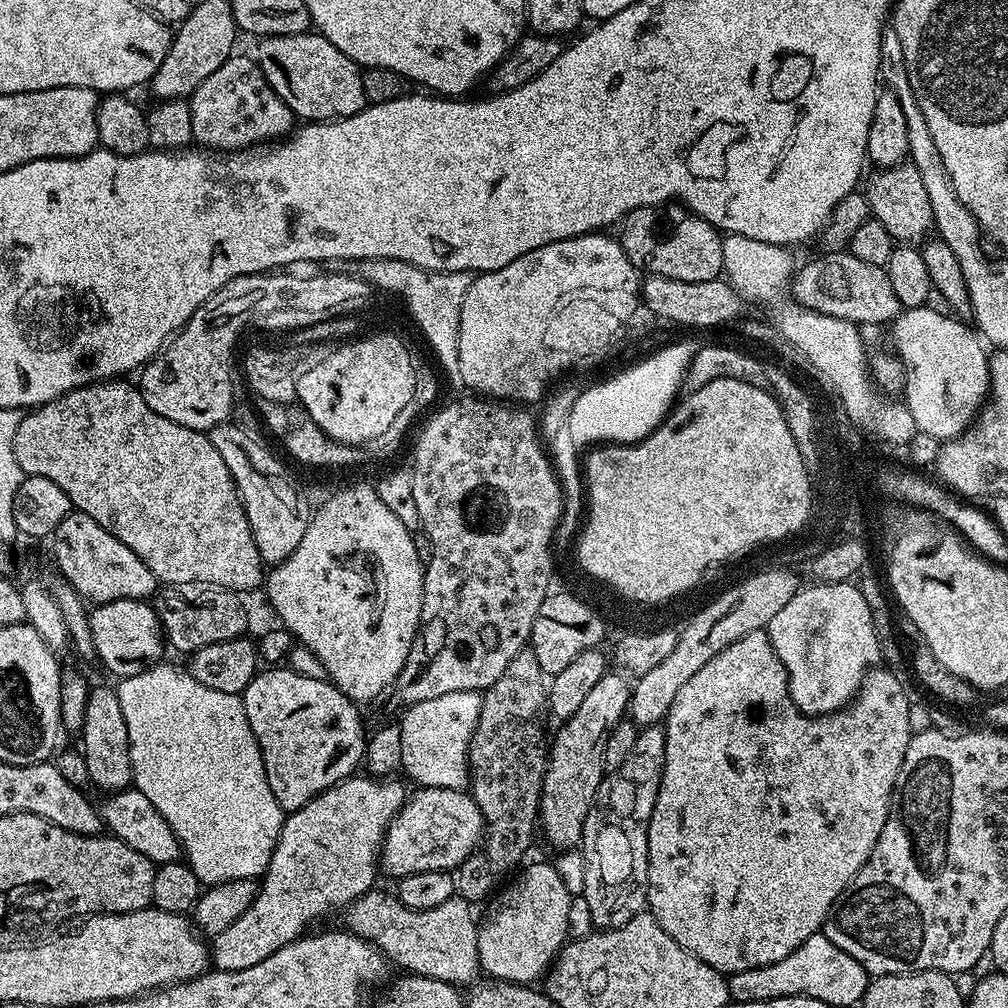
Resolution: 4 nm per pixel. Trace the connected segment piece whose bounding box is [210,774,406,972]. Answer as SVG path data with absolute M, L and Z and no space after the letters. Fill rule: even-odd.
M353 774L340 780L332 788L319 792L306 806L297 812L287 813L278 834L278 842L272 851L268 870L258 884L258 891L250 910L238 918L238 922L226 926L222 934L211 937L210 964L218 972L237 972L250 966L258 966L274 950L292 944L305 935L307 924L320 920L328 911L347 909L359 896L373 891L378 873L380 845L388 830L388 824L404 805L406 791L396 778L377 778L367 774Z

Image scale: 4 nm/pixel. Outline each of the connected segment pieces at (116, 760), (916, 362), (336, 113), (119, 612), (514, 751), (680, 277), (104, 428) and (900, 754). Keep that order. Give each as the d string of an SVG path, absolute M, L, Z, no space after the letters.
M93 687L88 694L84 726L78 733L86 760L89 778L93 785L101 788L101 793L122 792L132 784L132 763L130 746L126 734L126 722L122 718L122 705L118 702L115 687Z
M932 307L903 309L891 325L890 331L892 331L892 344L896 347L895 355L904 366L905 381L902 392L909 396L907 399L910 401L916 427L923 435L925 432L926 435L933 436L936 442L943 442L962 435L985 403L990 392L988 387L990 352L985 341L971 327L968 329L962 321L955 320L960 318L955 315L947 316L946 313Z
M315 30L286 34L285 36L266 36L259 41L260 49L254 52L254 59L259 64L266 82L290 106L293 117L304 122L323 122L325 120L341 120L361 112L366 106L363 90L361 65L356 64L338 46L334 46L325 36Z
M119 600L97 604L91 609L88 621L94 638L95 659L101 660L116 678L142 674L165 659L164 630L156 617L156 609L148 600Z
M531 647L523 648L506 666L502 678L484 689L484 701L478 718L478 726L468 747L468 767L470 769L470 795L484 819L484 838L479 848L455 869L456 895L463 900L487 901L525 863L524 855L532 844L532 835L538 832L540 811L540 791L544 785L546 748L540 743L544 732L540 729L540 715L545 715L548 703L548 688L544 671L538 666Z
M657 206L654 208L639 208L624 217L618 239L626 250L630 262L641 273L662 278L674 278L678 282L710 282L717 279L724 271L722 262L721 233L710 222L706 222L691 211L671 212L671 207Z
M123 379L106 380L87 384L85 388L75 388L60 396L41 404L39 408L31 409L27 414L21 415L20 425L14 434L14 458L18 458L18 466L23 470L25 476L41 476L50 478L70 498L73 509L77 512L84 512L102 530L114 534L118 542L130 546L142 562L156 576L157 581L164 586L175 586L186 582L198 582L199 584L210 584L213 588L228 589L229 592L245 594L251 588L256 588L265 583L266 565L263 558L258 554L258 546L254 542L254 534L250 530L248 515L244 512L244 501L240 499L236 491L236 484L232 480L230 470L226 470L226 462L222 462L222 454L214 450L214 446L203 432L195 432L186 426L178 426L178 422L170 422L170 418L162 418L162 414L154 414L150 406L142 398L139 387L135 383L124 384Z
M761 630L738 638L738 642L726 646L722 654L714 654L714 658L710 658L710 662L706 662L706 666L702 666L702 670L698 670L698 674L694 674L694 678L690 678L678 694L674 694L674 702L670 702L668 715L662 721L666 734L666 766L662 770L662 782L648 827L647 907L662 930L666 930L678 946L706 962L706 966L716 972L731 974L754 970L758 966L770 966L770 962L782 962L786 954L794 954L806 938L817 935L823 929L824 919L831 912L832 904L870 858L882 828L886 826L898 770L914 735L908 709L910 697L904 693L900 676L887 667L879 667L873 667L864 677L864 684L848 707L829 716L808 716L800 712L793 702L786 670L767 631Z

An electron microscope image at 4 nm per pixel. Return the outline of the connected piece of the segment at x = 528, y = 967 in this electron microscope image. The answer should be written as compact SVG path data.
M536 862L534 864L527 863L502 889L499 889L495 896L489 901L488 910L481 917L479 924L477 925L478 932L478 956L481 971L488 975L491 979L506 980L515 984L527 984L531 985L537 983L536 980L540 979L547 973L555 960L557 954L561 951L568 940L568 923L567 915L569 914L569 902L571 896L568 889L562 883L562 878L559 877L556 867L553 863L548 862Z

